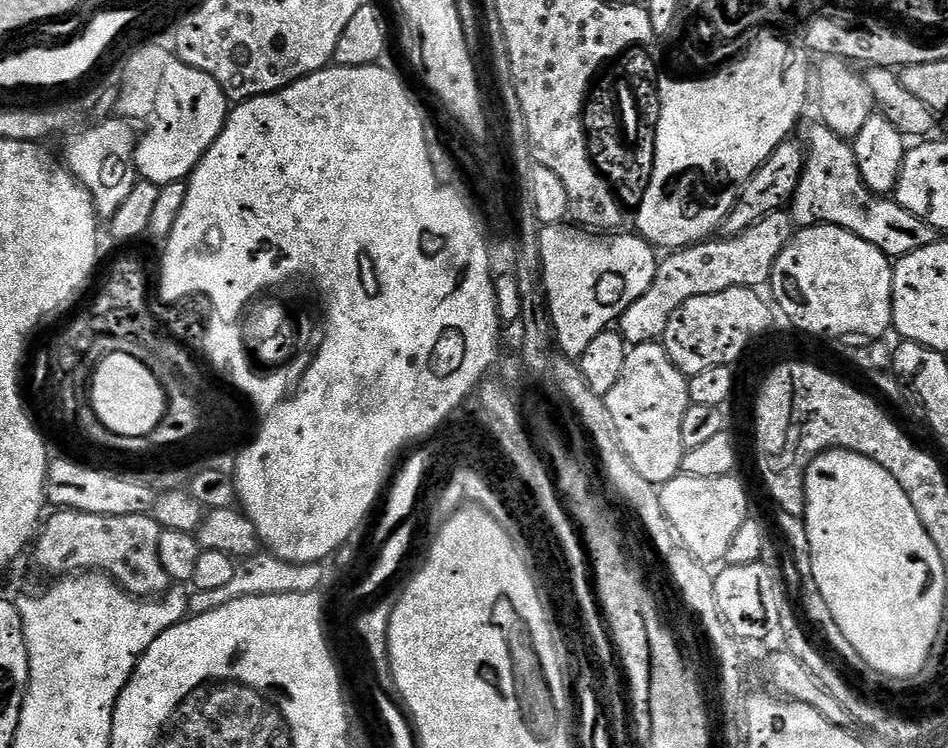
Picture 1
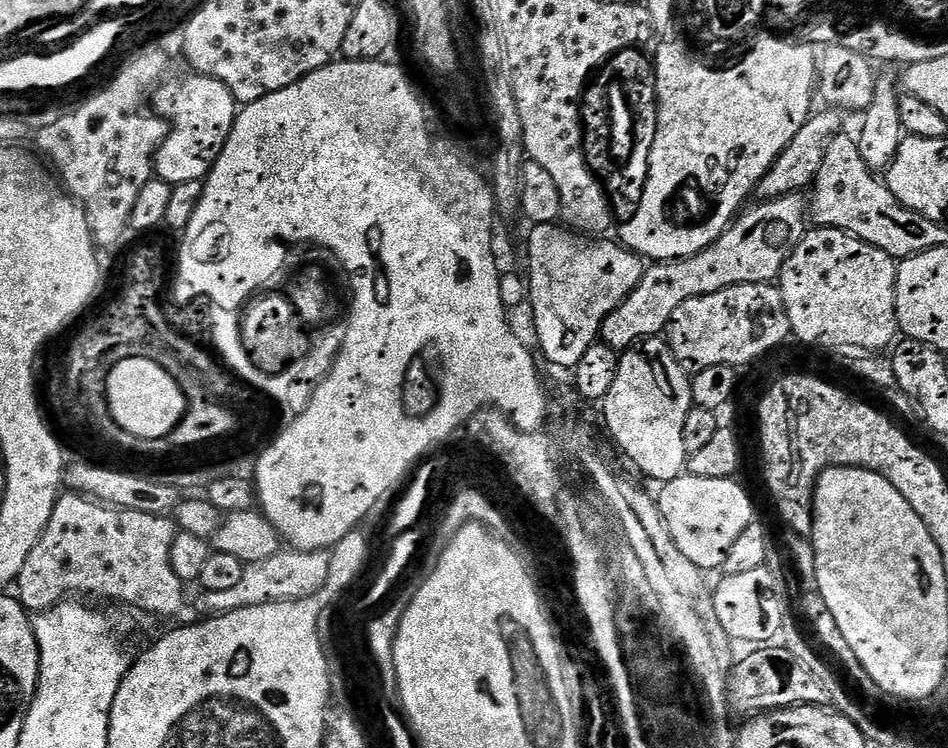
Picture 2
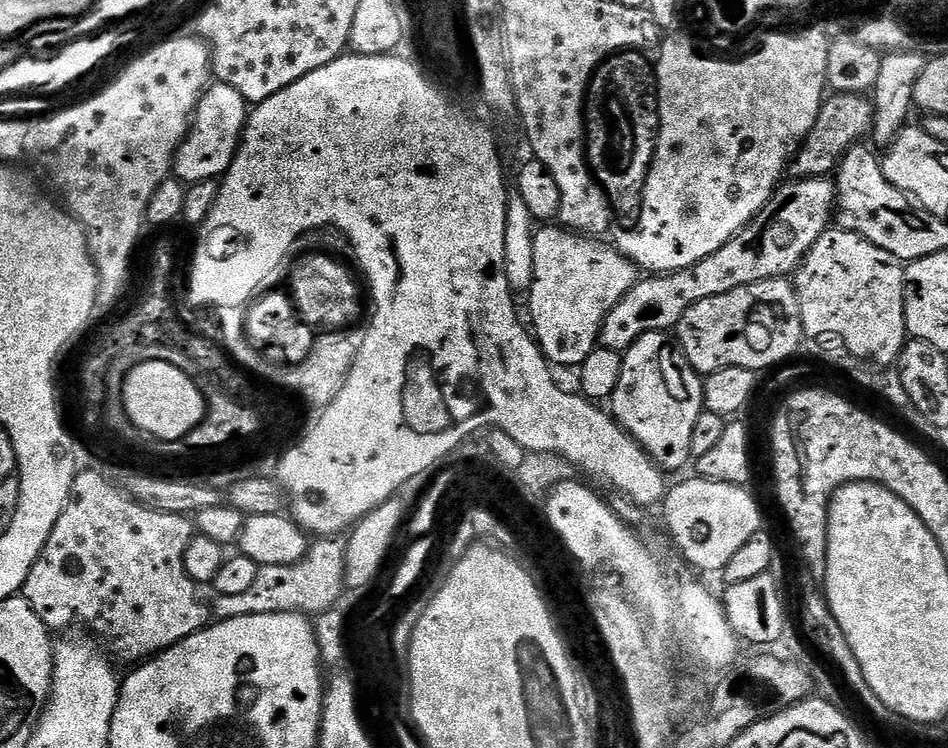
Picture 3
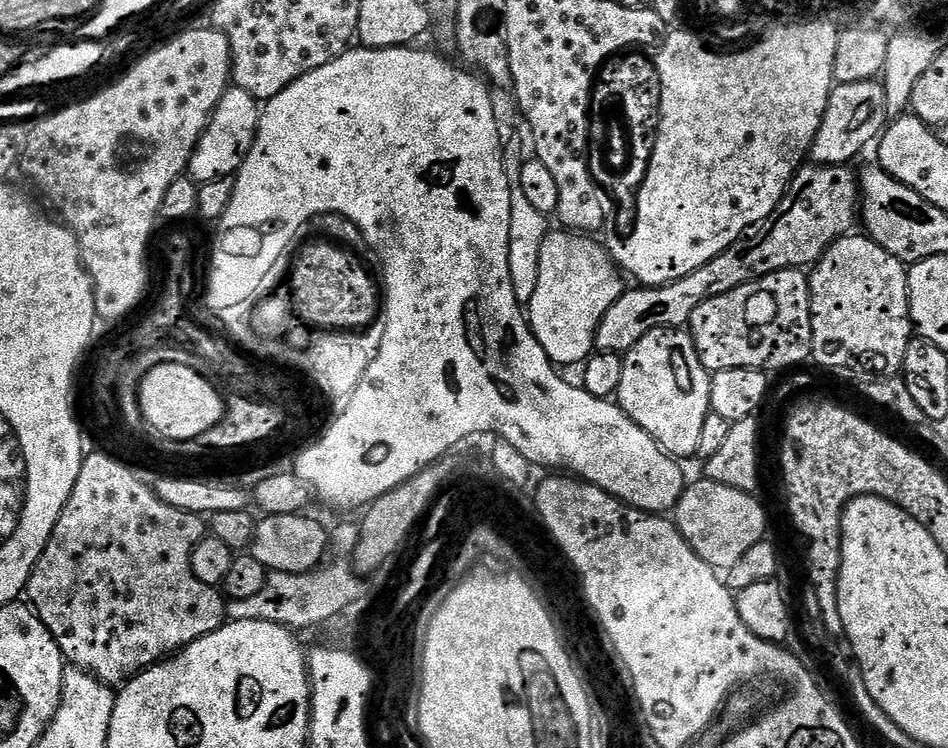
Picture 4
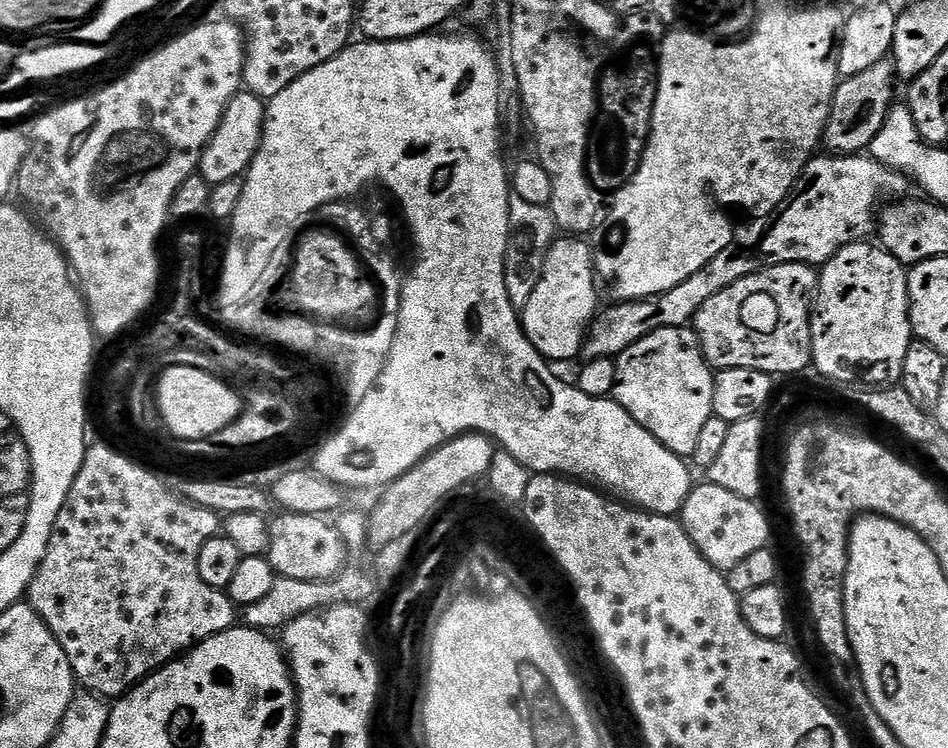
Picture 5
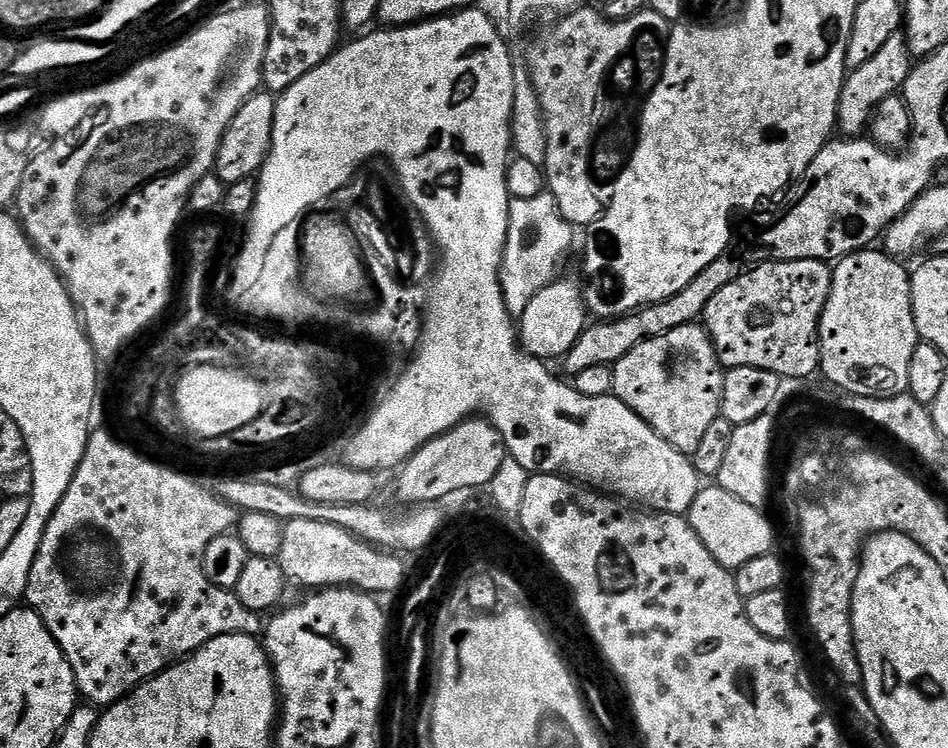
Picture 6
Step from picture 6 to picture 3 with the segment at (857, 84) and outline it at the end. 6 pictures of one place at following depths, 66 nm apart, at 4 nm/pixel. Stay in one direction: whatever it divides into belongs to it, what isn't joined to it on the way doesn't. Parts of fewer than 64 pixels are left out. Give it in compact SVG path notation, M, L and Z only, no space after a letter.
M837 92L829 95L820 107L818 118L806 134L804 143L796 151L790 161L790 172L793 177L807 178L810 176L831 177L840 166L840 159L852 147L865 139L872 126L872 100L864 94L842 94Z

